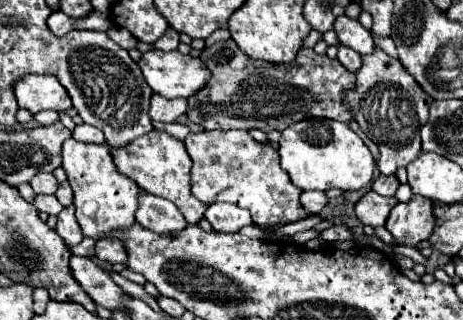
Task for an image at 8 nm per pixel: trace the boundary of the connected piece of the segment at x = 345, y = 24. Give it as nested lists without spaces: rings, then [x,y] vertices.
[[[339,16],[335,20],[335,32],[339,36],[339,42],[347,48],[353,48],[359,54],[371,54],[373,52],[373,38],[371,32],[365,30],[359,20],[347,18],[347,16]]]

